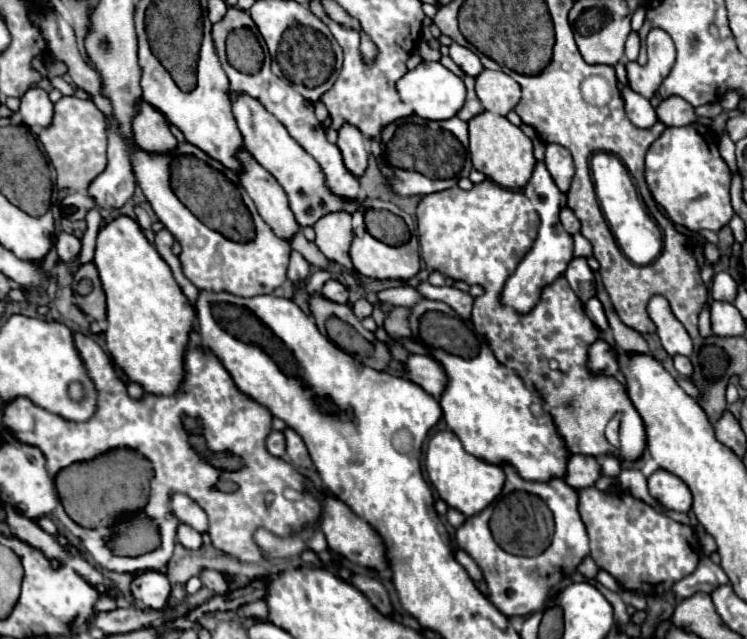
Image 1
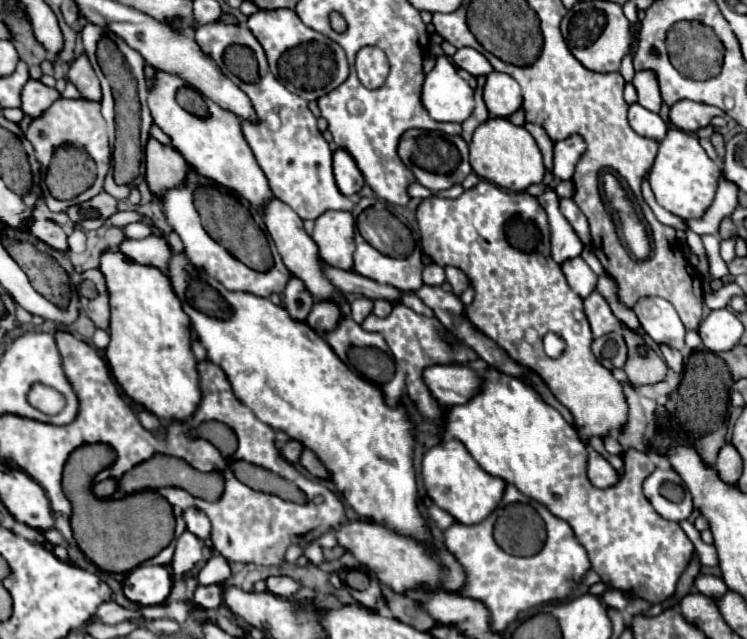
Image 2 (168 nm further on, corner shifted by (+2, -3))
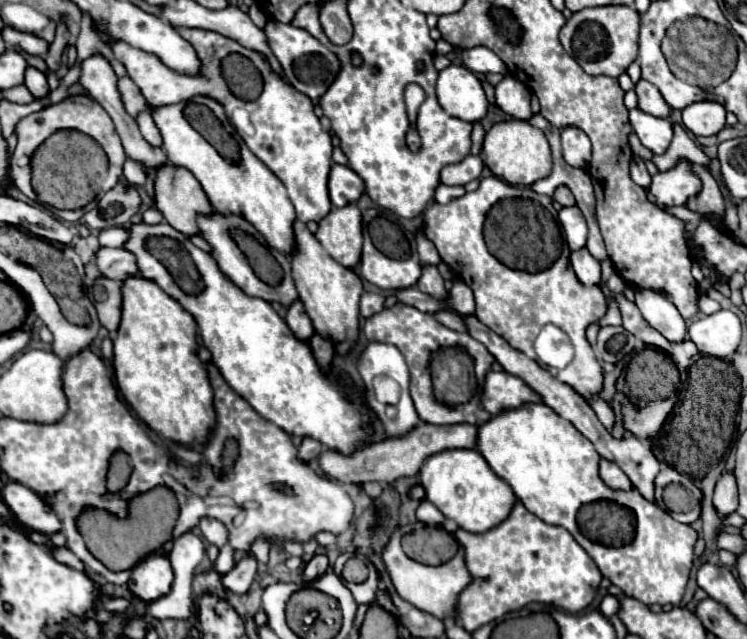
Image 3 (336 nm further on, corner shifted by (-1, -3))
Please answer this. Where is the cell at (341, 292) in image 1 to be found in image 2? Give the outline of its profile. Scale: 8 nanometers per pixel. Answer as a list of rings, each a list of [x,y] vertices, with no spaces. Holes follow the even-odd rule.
[[[321,300],[313,304],[313,310],[307,316],[307,324],[317,332],[329,332],[335,328],[337,320],[341,318],[341,308],[333,300]]]

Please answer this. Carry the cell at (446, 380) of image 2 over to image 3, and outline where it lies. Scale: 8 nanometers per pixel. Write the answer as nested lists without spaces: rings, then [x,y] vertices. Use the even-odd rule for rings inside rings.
[[[488,372],[484,390],[482,390],[482,406],[496,416],[496,412],[504,412],[504,408],[520,408],[520,404],[540,404],[540,396],[524,384],[524,380],[516,376],[508,376],[508,372]]]

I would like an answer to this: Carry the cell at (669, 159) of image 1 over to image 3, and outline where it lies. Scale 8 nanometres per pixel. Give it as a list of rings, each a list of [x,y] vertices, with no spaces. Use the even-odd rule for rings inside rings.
[[[680,160],[676,168],[652,176],[648,192],[658,206],[684,206],[690,196],[700,192],[700,180],[690,172],[690,164]]]

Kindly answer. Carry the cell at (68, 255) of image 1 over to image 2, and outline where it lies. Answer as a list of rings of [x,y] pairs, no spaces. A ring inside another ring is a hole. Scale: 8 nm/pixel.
[[[33,218],[33,220],[29,222],[29,230],[31,230],[31,234],[35,234],[39,240],[43,240],[47,246],[51,246],[53,250],[69,252],[67,234],[65,234],[55,222]]]

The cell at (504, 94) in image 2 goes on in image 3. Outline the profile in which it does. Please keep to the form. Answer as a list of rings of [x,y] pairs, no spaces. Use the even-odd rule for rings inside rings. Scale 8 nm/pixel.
[[[506,76],[496,86],[496,102],[504,114],[508,114],[516,120],[530,120],[532,118],[530,90],[514,76]]]

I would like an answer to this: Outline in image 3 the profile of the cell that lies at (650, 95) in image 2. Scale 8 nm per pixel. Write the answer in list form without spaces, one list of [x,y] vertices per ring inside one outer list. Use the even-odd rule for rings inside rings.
[[[640,80],[636,84],[636,94],[638,94],[638,108],[646,114],[652,114],[656,118],[668,118],[670,114],[670,106],[666,104],[666,100],[662,98],[662,94],[658,92],[658,88],[646,80]]]

